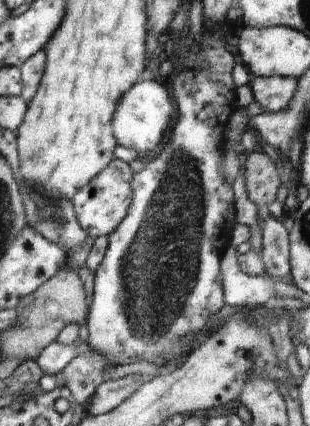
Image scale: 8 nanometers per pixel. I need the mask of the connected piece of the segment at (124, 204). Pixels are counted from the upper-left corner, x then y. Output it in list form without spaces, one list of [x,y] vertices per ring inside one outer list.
[[[116,158],[100,176],[96,176],[92,180],[90,186],[82,188],[73,198],[78,216],[82,220],[82,226],[90,232],[90,236],[94,238],[109,237],[127,219],[135,199],[134,179],[135,173],[132,166],[125,160]]]

